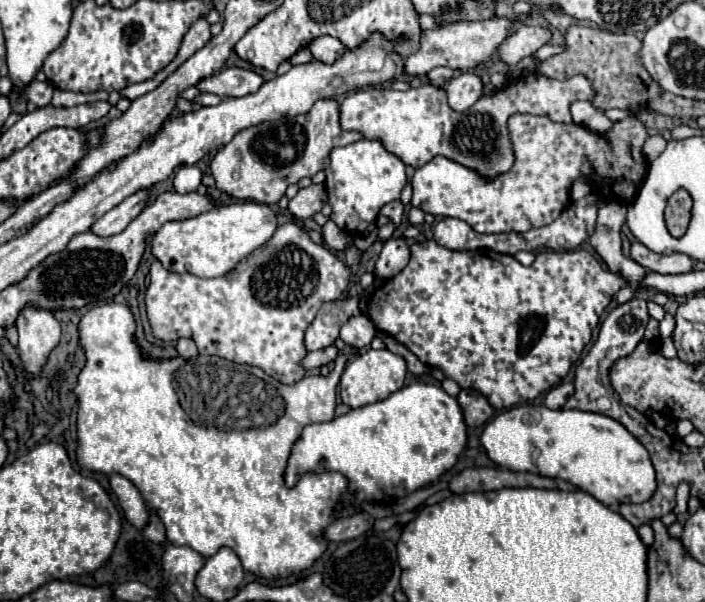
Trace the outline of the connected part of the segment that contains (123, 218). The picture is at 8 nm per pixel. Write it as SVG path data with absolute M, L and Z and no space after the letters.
M149 188L137 190L135 194L127 196L121 204L117 204L115 208L111 208L109 212L105 212L93 226L91 230L97 236L113 236L125 230L125 226L145 208L149 200Z

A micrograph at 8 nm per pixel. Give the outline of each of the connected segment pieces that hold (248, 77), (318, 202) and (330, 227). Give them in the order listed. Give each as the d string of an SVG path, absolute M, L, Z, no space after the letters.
M223 68L219 74L213 74L197 84L201 92L213 92L221 98L225 96L247 96L261 88L263 76L253 70L243 68Z
M311 184L307 188L301 188L297 196L289 200L289 212L299 220L307 220L315 212L319 212L323 204L327 204L325 184Z
M327 220L327 224L323 226L323 240L333 250L345 250L345 246L349 244L345 240L345 234L337 228L337 224L333 220Z

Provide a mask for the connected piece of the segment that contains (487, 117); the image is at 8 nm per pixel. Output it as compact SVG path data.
M531 74L525 76L505 90L497 90L493 96L479 98L475 106L467 108L465 112L455 112L447 104L447 94L443 88L435 88L431 84L423 84L421 88L409 88L407 92L397 92L393 88L367 88L367 90L357 90L351 92L341 104L339 104L339 122L343 130L355 130L363 134L367 140L379 140L383 142L385 150L401 158L407 166L421 168L435 156L445 156L451 158L467 168L477 170L485 178L495 178L497 174L503 174L511 168L513 164L513 148L507 132L507 118L517 112L527 112L527 114L539 114L539 116L549 116L553 122L571 122L571 112L569 106L575 100L591 100L593 98L593 86L591 80L585 76L573 76L563 82L545 78L541 74Z

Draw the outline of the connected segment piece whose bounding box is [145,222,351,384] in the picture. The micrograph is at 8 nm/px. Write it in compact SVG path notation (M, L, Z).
M291 222L279 226L265 246L255 250L249 258L239 262L235 270L221 278L207 280L193 274L175 274L165 270L161 262L155 260L149 270L149 286L145 292L147 316L153 334L159 340L191 338L203 356L217 354L231 362L257 366L283 384L295 384L305 376L305 368L301 366L301 360L307 354L303 334L321 304L341 298L347 290L349 276L351 270L331 250L311 242L309 234Z

